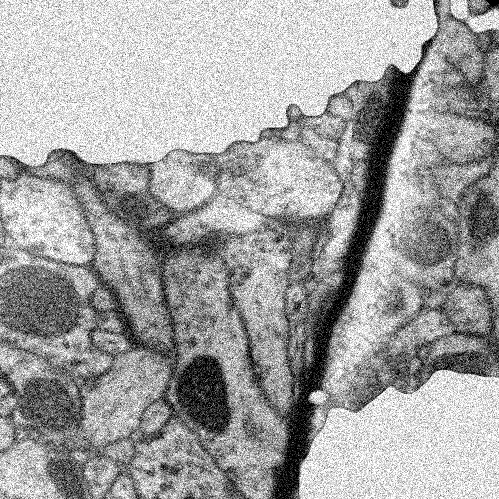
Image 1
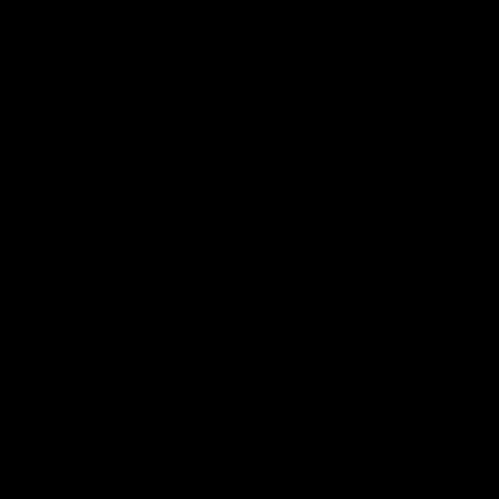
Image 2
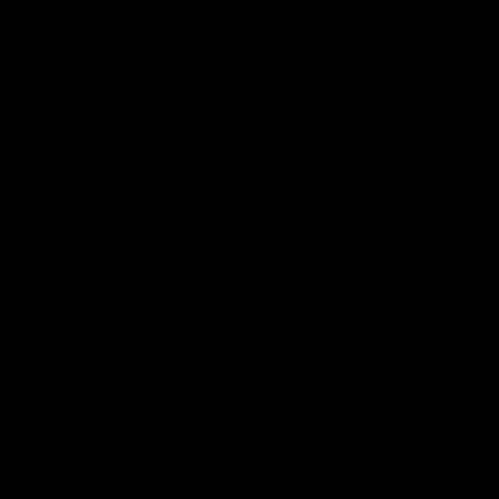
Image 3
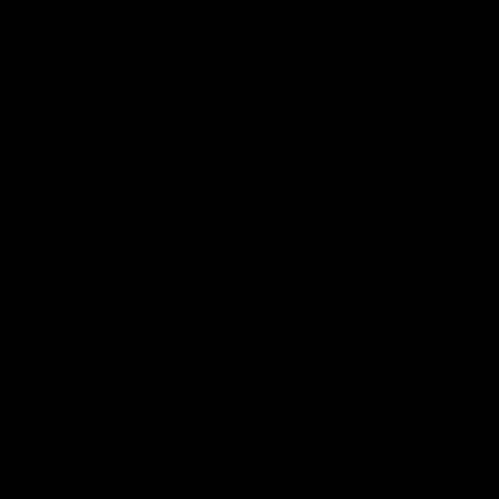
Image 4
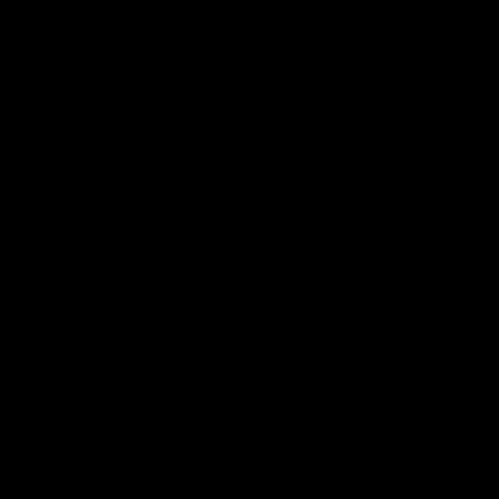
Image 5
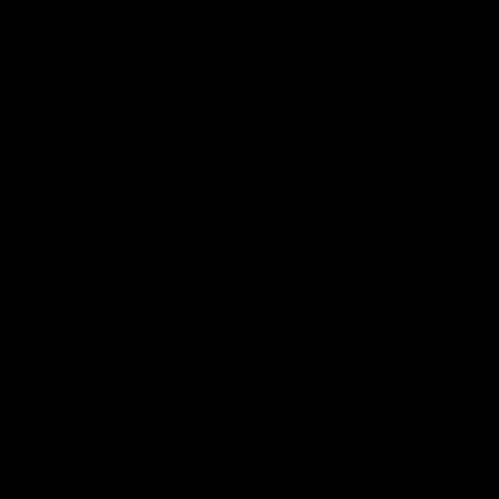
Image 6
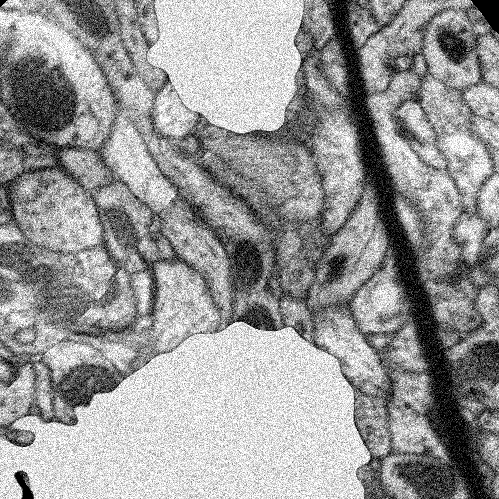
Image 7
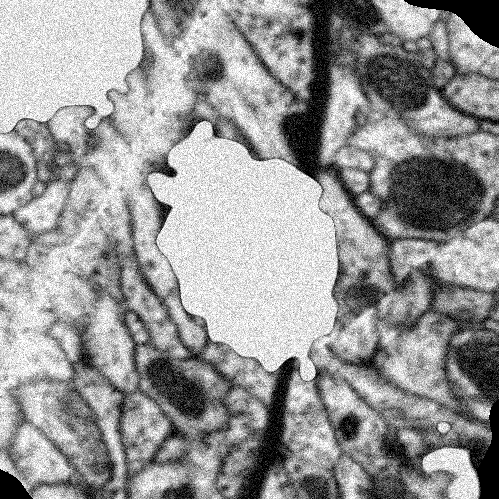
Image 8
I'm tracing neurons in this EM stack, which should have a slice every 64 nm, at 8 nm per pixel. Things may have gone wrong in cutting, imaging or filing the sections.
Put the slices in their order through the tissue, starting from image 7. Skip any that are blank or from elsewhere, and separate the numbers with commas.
7, 8, 1

